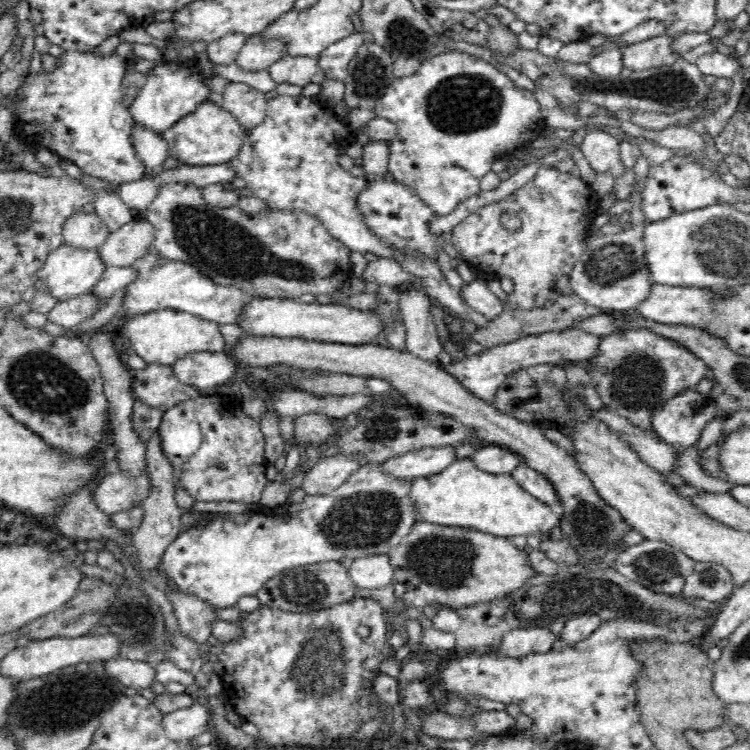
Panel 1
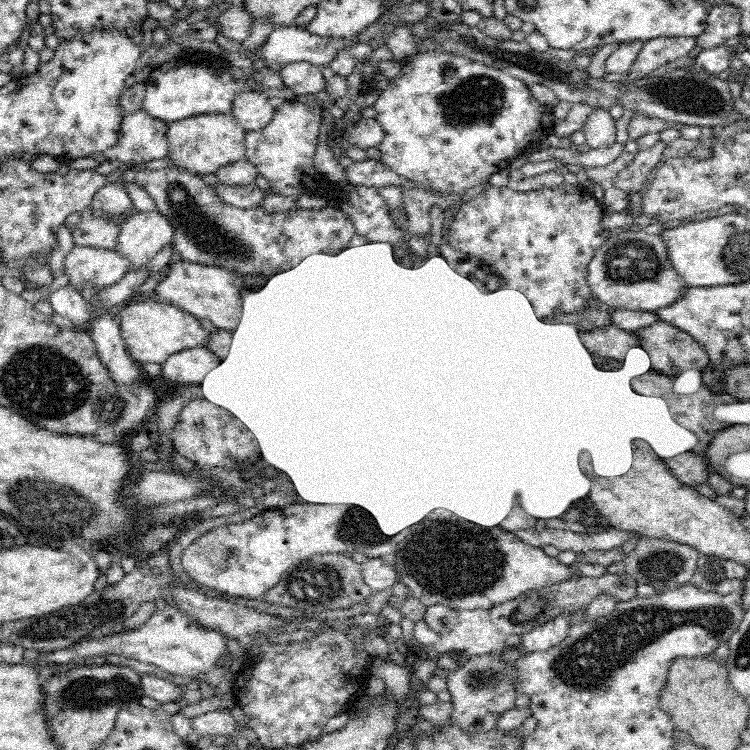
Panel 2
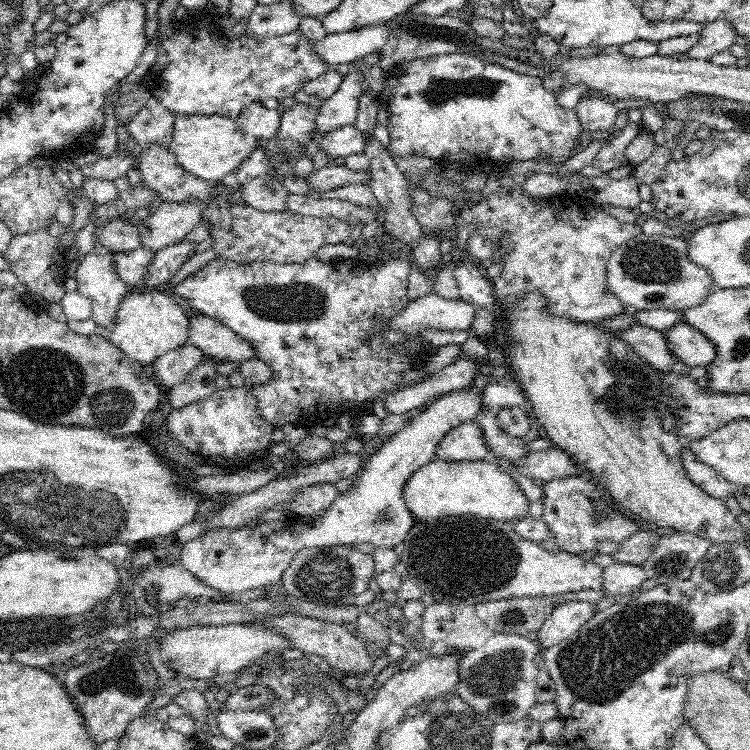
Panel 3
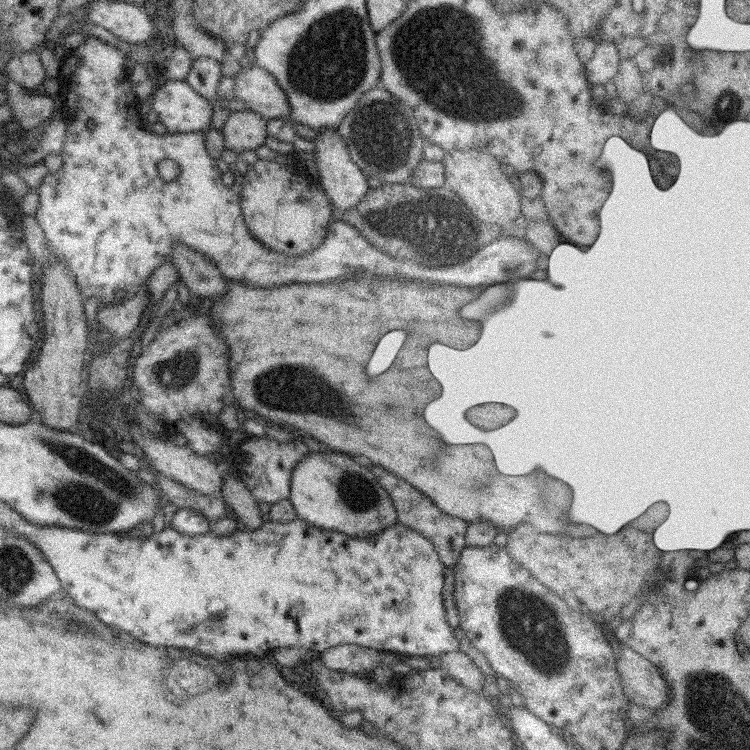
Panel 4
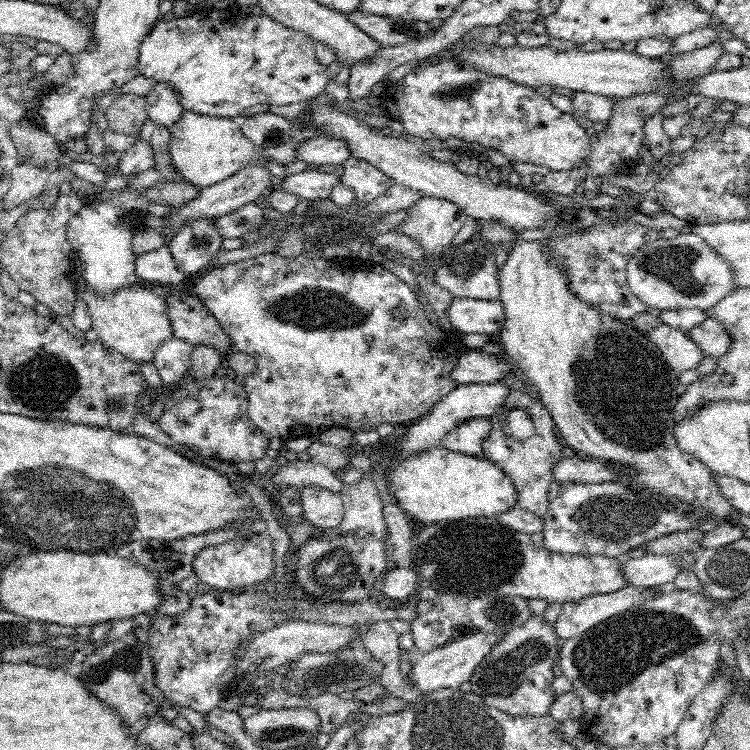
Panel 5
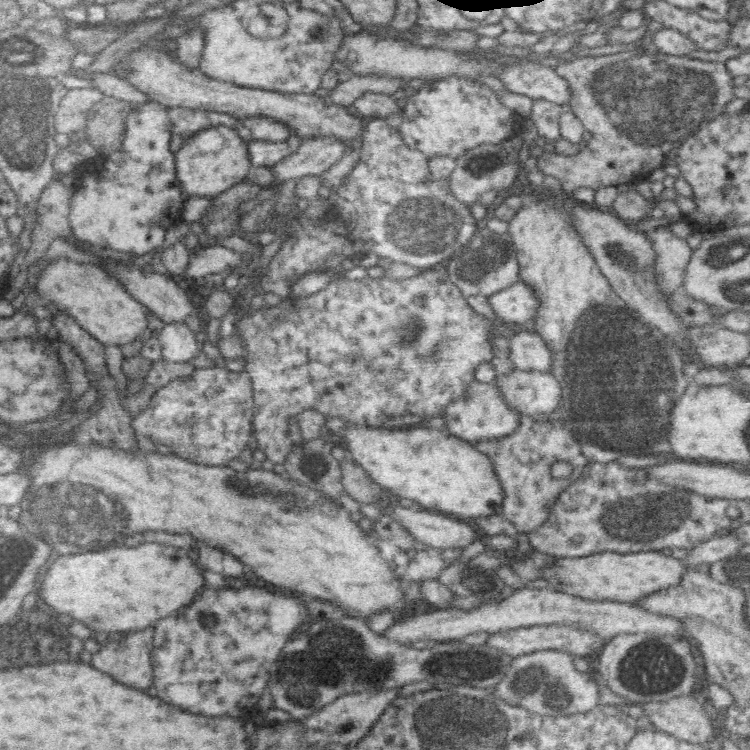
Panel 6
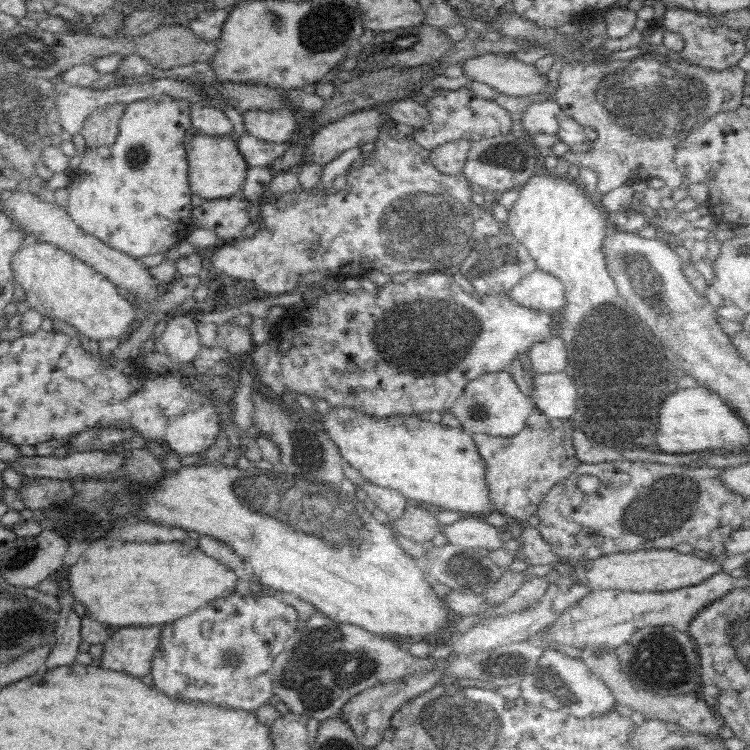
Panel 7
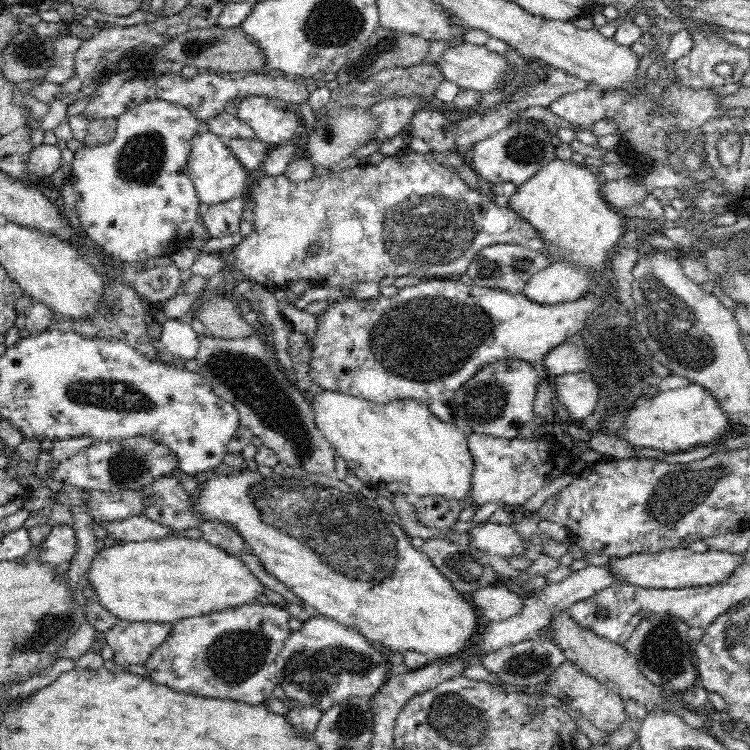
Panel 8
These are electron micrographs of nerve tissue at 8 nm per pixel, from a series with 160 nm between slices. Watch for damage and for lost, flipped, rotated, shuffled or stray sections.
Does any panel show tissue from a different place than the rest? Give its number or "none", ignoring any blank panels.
4

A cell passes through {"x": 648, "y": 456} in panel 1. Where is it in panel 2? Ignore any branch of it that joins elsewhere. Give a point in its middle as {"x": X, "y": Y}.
{"x": 690, "y": 468}

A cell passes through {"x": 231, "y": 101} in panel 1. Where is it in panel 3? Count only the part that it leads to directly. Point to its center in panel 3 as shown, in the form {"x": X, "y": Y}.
{"x": 257, "y": 119}

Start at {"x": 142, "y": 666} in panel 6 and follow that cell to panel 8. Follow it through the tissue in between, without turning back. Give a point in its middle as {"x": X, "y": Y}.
{"x": 133, "y": 642}

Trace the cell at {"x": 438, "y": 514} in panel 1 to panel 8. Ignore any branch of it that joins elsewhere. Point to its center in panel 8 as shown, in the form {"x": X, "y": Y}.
{"x": 400, "y": 446}

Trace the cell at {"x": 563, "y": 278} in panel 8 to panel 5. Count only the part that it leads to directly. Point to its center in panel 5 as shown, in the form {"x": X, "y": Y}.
{"x": 468, "y": 316}

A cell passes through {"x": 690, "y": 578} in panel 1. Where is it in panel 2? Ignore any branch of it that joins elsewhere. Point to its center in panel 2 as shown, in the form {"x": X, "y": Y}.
{"x": 723, "y": 576}

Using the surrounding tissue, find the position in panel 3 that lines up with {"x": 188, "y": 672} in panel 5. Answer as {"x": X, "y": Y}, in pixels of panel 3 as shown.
{"x": 188, "y": 672}

